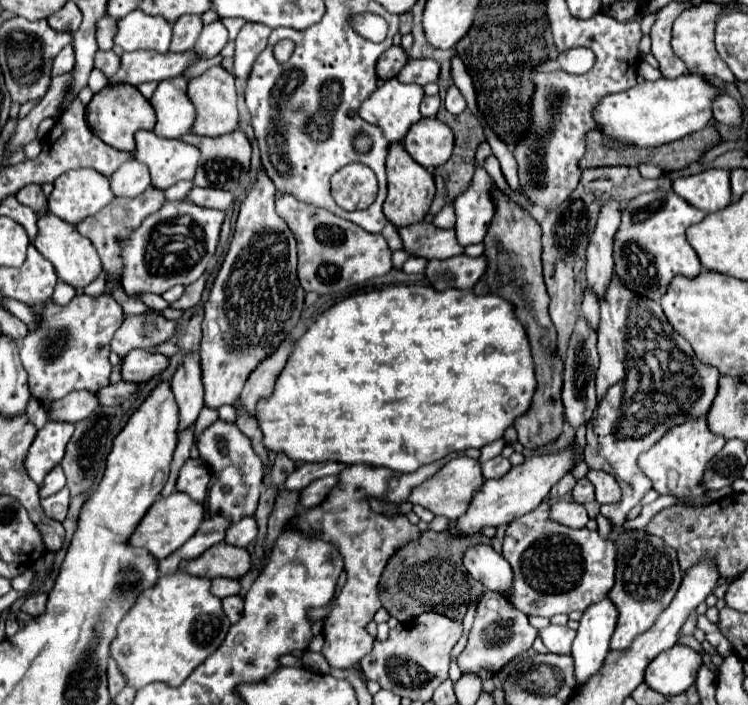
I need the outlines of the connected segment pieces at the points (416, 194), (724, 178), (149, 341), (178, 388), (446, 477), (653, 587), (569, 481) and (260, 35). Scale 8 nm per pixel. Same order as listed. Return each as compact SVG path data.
M393 143L393 147L389 147L387 181L389 181L389 195L387 195L385 207L383 207L385 217L395 227L407 227L407 225L423 221L429 211L429 203L433 201L433 195L435 195L433 175L425 167L415 163L401 143Z
M707 169L697 175L679 177L673 181L673 191L703 213L721 211L731 203L729 171Z
M157 313L127 315L111 341L111 351L123 357L131 349L153 349L171 339L173 333L175 321L167 321Z
M185 353L183 363L177 367L171 389L179 405L179 431L193 425L203 409L203 383L201 383L201 361L197 353Z
M455 457L451 461L447 461L433 477L429 477L427 481L423 481L421 485L413 487L409 501L413 505L423 505L427 509L431 509L435 515L443 515L449 521L457 521L469 507L475 491L481 489L483 485L483 475L481 475L481 465L477 459L471 457Z
M627 531L621 533L615 539L615 543L617 543L617 575L615 575L615 587L609 593L609 597L613 599L613 603L617 603L619 621L611 639L611 649L621 651L627 649L637 635L651 629L657 617L669 607L671 599L675 597L681 585L683 573L677 563L677 553L657 537L645 535L643 531Z
M569 473L569 475L565 475L565 479L561 479L553 489L551 489L551 493L549 493L549 497L561 497L561 495L565 495L565 493L569 493L571 489L573 489L573 485L575 485L575 479L573 479L573 475Z
M245 23L239 31L235 43L235 77L249 77L249 71L257 59L257 55L265 49L269 39L271 27L265 27L263 23Z

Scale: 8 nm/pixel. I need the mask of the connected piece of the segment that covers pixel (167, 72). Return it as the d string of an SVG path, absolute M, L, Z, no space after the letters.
M135 51L121 55L119 71L109 77L109 85L129 83L133 87L145 81L163 81L183 75L183 71L197 59L195 51L189 53L155 53L155 51Z

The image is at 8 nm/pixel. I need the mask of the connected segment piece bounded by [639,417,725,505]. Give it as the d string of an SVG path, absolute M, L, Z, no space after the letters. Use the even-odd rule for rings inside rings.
M705 417L699 419L687 419L681 425L671 427L661 441L657 441L647 453L643 453L639 457L639 467L641 471L651 479L653 489L659 495L675 495L681 497L681 501L685 501L687 505L707 505L711 503L705 493L707 489L703 489L699 485L701 475L709 463L709 459L725 445L725 439L713 435L707 427Z

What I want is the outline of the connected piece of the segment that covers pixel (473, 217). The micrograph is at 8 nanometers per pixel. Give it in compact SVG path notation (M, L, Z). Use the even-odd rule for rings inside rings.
M475 167L473 175L473 187L465 191L459 199L455 199L455 235L461 247L481 243L485 237L485 231L489 227L489 219L493 217L493 199L491 199L491 187L493 179L483 167Z

